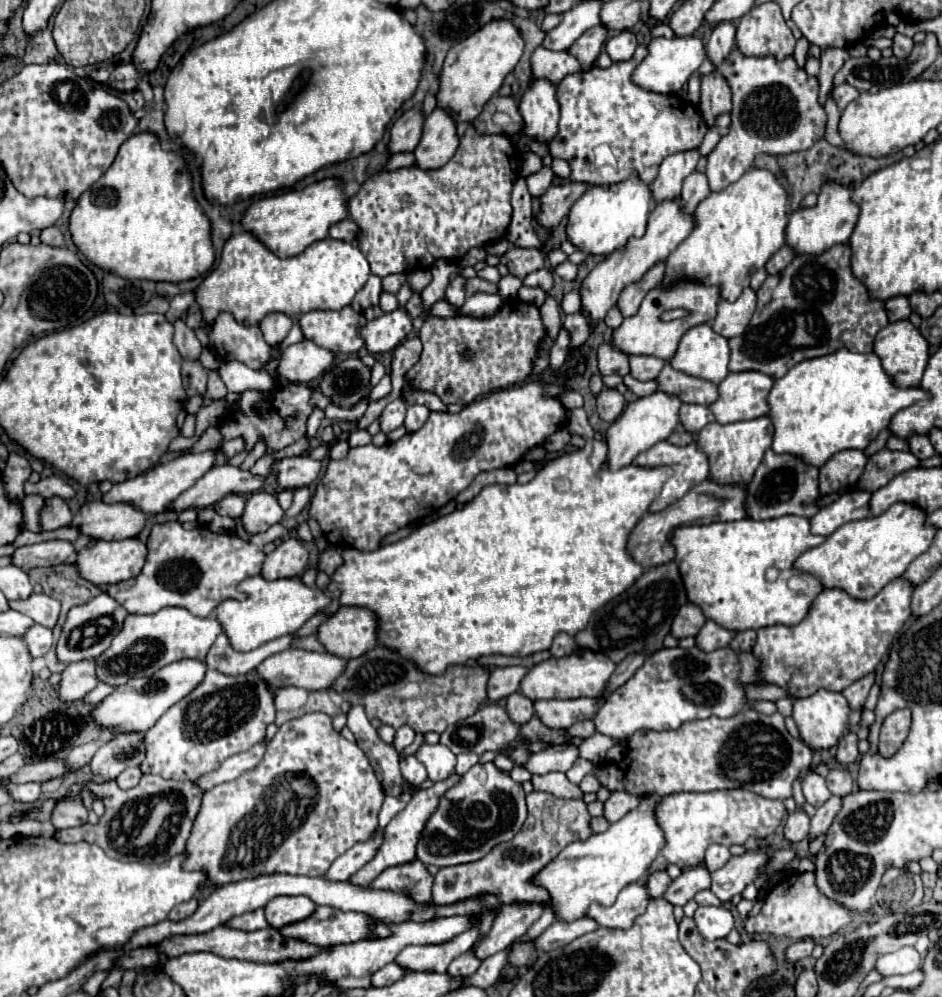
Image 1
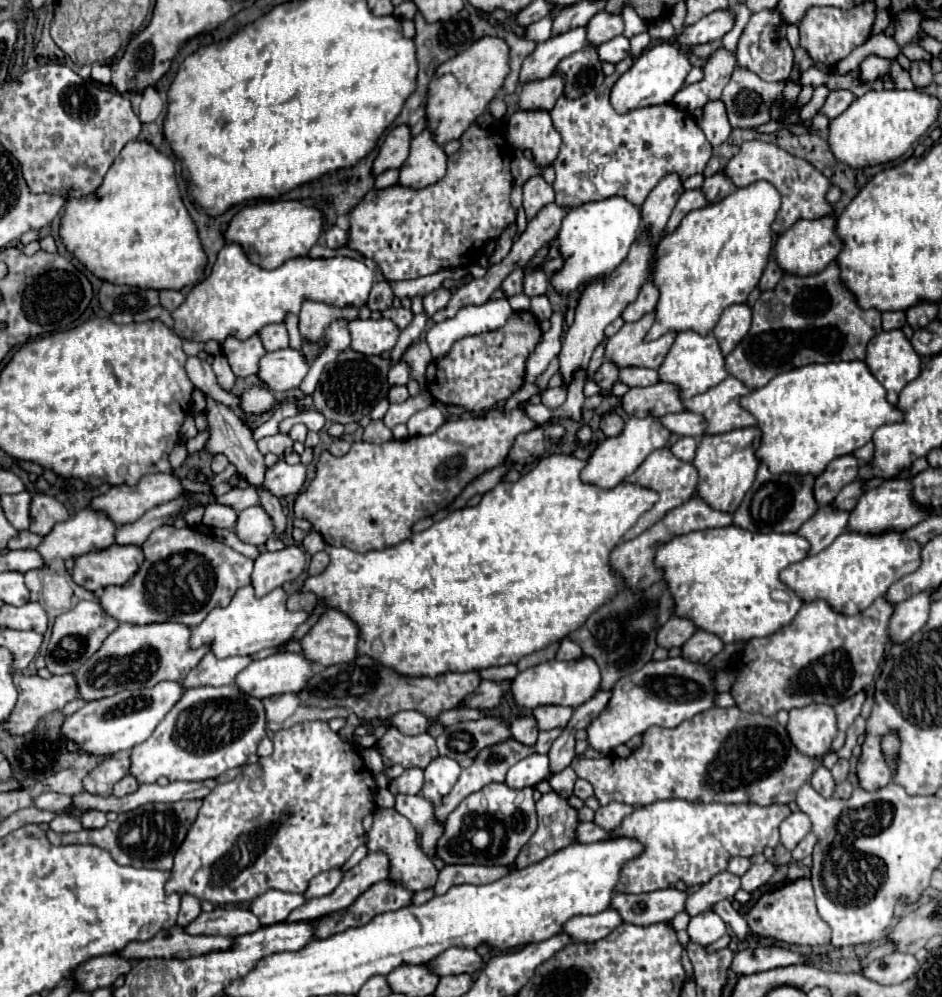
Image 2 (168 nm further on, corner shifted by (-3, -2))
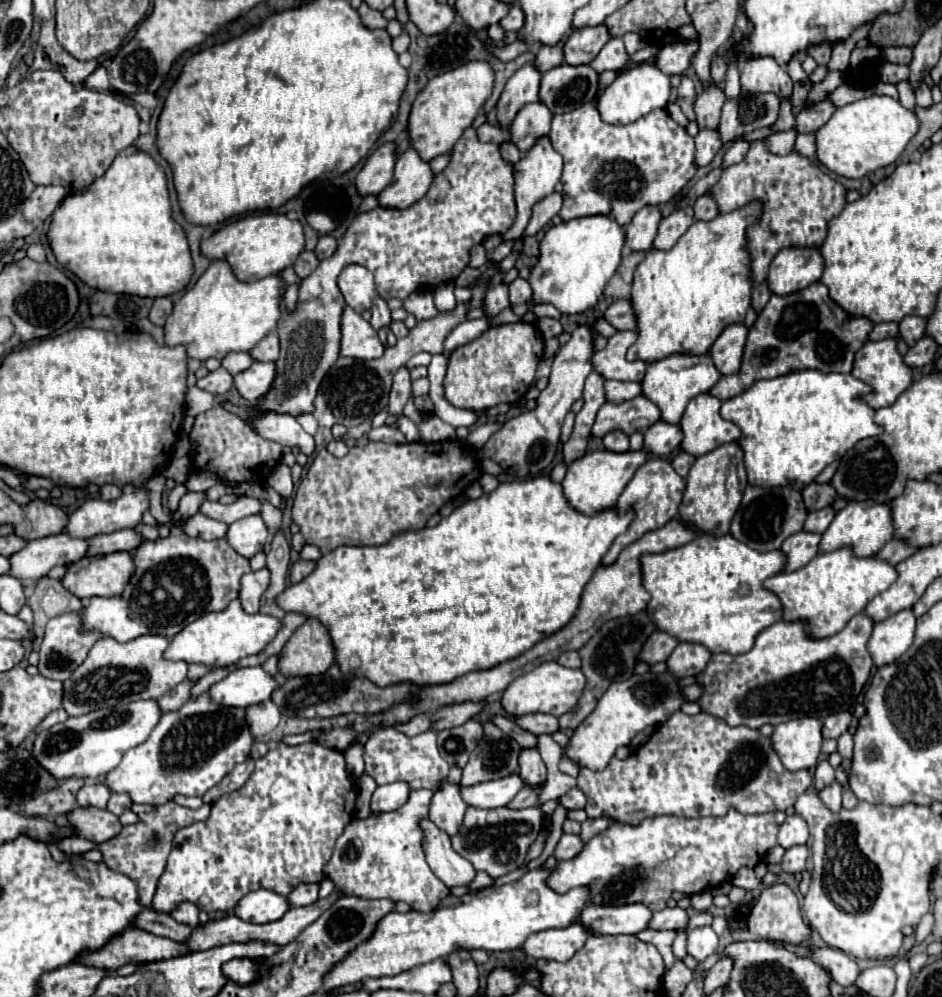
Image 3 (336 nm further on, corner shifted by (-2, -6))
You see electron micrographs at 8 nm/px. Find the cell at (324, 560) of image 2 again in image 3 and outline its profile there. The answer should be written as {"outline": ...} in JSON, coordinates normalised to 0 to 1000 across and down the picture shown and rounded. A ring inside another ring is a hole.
{"outline":[[[315,562],[315,564],[309,568],[309,574],[307,574],[307,582],[309,582],[309,586],[320,584],[320,582],[322,582],[324,578],[328,578],[332,572],[334,572],[334,564]]]}

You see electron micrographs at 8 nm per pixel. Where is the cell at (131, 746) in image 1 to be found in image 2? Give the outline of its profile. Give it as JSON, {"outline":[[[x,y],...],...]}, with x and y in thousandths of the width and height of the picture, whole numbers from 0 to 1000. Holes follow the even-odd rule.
{"outline":[[[113,758],[91,780],[89,792],[96,796],[119,796],[119,788],[138,772],[138,758]]]}

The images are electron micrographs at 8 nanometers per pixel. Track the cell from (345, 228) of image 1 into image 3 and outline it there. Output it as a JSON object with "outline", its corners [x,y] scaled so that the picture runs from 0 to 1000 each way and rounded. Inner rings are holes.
{"outline":[[[341,237],[339,243],[337,243],[337,247],[334,247],[334,257],[339,261],[343,261],[343,259],[354,257],[356,251],[358,251],[358,241],[354,237]]]}

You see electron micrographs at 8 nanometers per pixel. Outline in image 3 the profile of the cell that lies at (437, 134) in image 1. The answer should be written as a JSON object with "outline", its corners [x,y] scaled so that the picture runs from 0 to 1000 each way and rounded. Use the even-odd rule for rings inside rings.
{"outline":[[[434,148],[419,162],[417,183],[400,197],[404,209],[434,209],[445,203],[460,183],[460,175],[453,162],[445,158],[445,154]]]}

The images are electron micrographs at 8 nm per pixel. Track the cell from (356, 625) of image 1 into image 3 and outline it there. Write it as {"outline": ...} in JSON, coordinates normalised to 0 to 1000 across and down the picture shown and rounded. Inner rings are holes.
{"outline":[[[328,620],[300,648],[294,670],[300,678],[330,678],[343,676],[354,664],[356,654],[345,628]]]}

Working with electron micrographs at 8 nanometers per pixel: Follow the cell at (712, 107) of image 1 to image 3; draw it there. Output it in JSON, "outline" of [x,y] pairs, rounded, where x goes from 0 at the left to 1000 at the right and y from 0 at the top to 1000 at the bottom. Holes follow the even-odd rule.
{"outline":[[[742,130],[738,136],[738,166],[751,166],[763,148],[765,140],[761,138],[761,130]]]}

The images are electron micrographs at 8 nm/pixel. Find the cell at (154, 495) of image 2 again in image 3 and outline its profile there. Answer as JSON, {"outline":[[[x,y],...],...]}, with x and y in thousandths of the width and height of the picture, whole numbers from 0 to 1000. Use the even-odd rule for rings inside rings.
{"outline":[[[133,487],[128,499],[124,499],[124,502],[118,502],[118,504],[111,504],[107,499],[92,502],[86,510],[82,510],[73,518],[73,526],[71,526],[69,532],[77,540],[94,542],[94,540],[99,540],[103,536],[118,536],[118,534],[124,534],[124,532],[131,532],[131,530],[143,530],[150,524],[150,518],[152,518],[152,514],[156,510],[158,510],[156,489],[154,487],[150,487],[150,489],[145,489],[145,487]]]}

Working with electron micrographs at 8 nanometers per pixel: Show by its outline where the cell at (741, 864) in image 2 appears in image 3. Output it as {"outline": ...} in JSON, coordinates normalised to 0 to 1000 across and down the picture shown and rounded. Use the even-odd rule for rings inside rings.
{"outline":[[[787,871],[787,873],[780,877],[780,881],[776,883],[776,887],[778,887],[778,889],[785,889],[785,891],[789,891],[789,893],[793,893],[793,895],[804,893],[804,891],[808,889],[808,885],[804,883],[804,879],[801,879],[801,875],[799,875],[797,871]]]}

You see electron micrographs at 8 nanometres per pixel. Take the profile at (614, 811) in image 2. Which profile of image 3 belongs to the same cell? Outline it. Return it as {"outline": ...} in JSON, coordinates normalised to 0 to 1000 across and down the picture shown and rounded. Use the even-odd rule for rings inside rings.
{"outline":[[[632,820],[632,822],[621,822],[619,826],[617,826],[617,835],[615,835],[615,841],[619,843],[619,845],[625,845],[630,839],[634,839],[634,837],[638,837],[644,828],[646,828],[649,824],[644,822],[644,820]]]}

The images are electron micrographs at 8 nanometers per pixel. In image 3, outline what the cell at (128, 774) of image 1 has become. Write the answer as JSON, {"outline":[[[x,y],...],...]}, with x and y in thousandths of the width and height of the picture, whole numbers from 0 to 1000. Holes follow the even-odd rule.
{"outline":[[[120,796],[120,798],[116,800],[114,812],[126,818],[126,816],[131,816],[133,812],[137,812],[139,806],[141,806],[141,804],[137,804],[137,798],[135,798],[135,796]]]}

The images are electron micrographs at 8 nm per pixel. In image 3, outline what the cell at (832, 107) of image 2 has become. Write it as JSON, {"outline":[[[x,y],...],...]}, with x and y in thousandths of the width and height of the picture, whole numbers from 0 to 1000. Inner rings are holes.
{"outline":[[[874,100],[865,106],[855,106],[848,114],[846,114],[846,122],[844,122],[844,128],[846,128],[846,134],[857,134],[857,132],[867,132],[880,118],[882,114],[886,112],[886,106],[880,102],[880,100]]]}

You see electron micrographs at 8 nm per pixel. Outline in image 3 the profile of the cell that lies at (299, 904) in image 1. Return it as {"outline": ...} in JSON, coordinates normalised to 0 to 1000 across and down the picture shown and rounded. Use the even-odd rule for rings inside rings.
{"outline":[[[271,893],[252,905],[249,919],[260,925],[279,927],[298,921],[303,913],[307,913],[303,899],[290,897],[288,893]]]}

